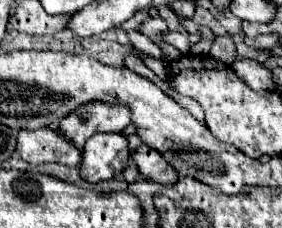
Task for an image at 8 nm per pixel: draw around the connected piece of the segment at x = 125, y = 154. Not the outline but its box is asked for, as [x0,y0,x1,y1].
[81,132,131,182]

